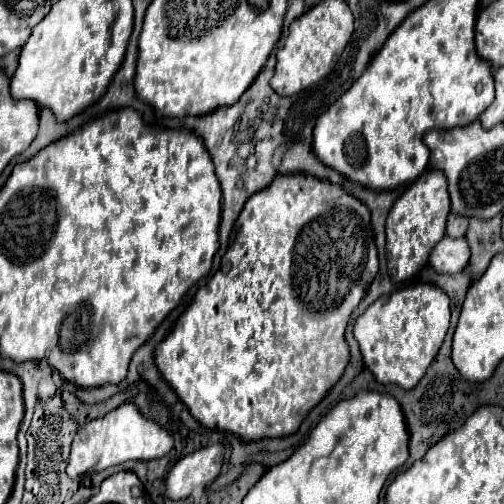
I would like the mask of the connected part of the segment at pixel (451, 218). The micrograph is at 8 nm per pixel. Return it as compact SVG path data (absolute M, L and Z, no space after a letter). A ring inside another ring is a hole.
M450 213L448 215L448 223L446 223L446 235L450 235L450 237L464 237L466 231L468 231L468 217Z

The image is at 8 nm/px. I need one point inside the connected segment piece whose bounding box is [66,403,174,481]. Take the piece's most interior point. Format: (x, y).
(124, 434)

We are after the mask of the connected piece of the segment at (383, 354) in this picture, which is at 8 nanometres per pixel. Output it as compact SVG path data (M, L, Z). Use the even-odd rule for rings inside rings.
M420 283L398 289L376 299L354 323L354 337L360 345L366 367L378 383L396 383L412 389L434 361L450 325L450 299L432 285Z

